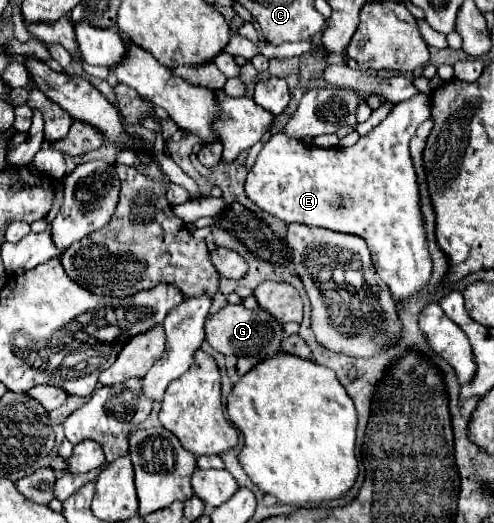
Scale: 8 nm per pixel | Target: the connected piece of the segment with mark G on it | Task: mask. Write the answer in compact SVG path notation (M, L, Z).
M227 304L219 312L207 318L205 322L205 340L213 350L225 356L259 356L269 358L279 352L279 344L283 340L283 330L273 316L263 312L261 308L247 310L243 304Z

